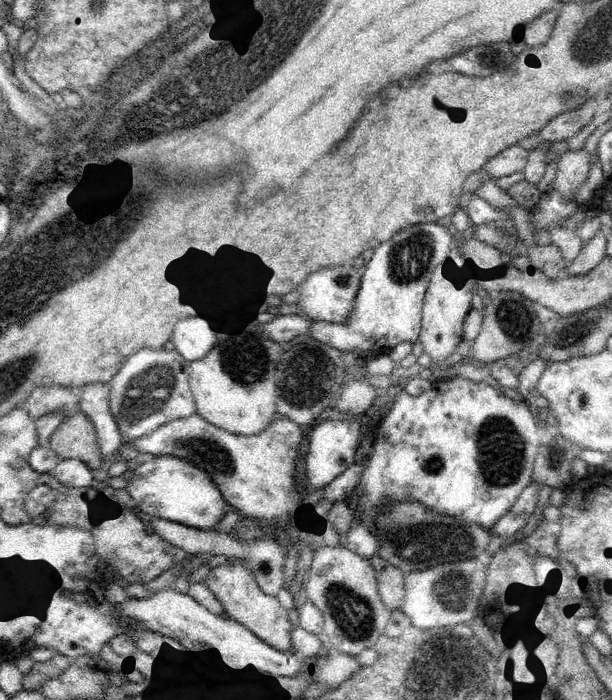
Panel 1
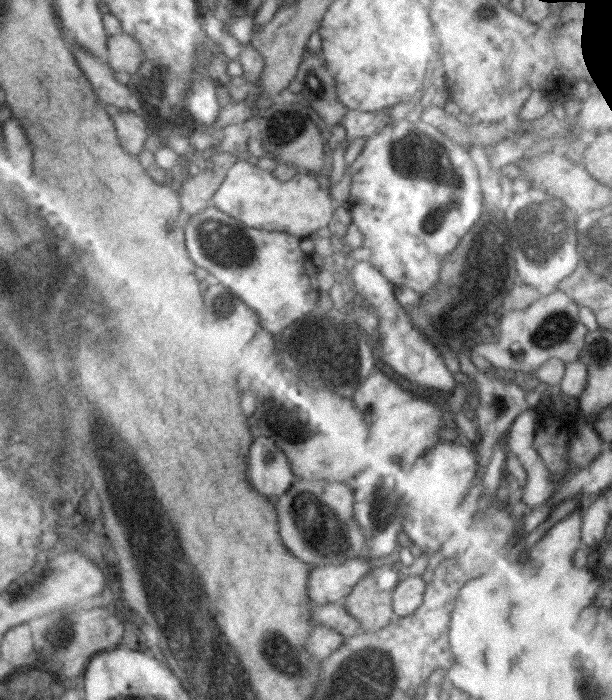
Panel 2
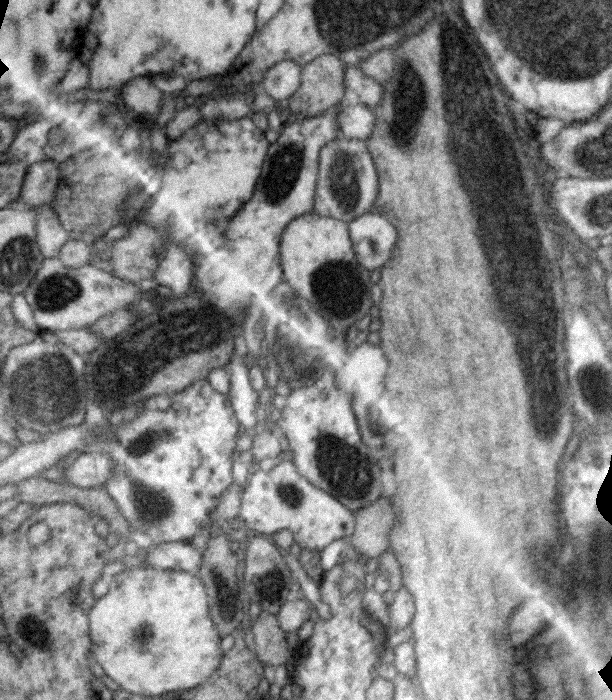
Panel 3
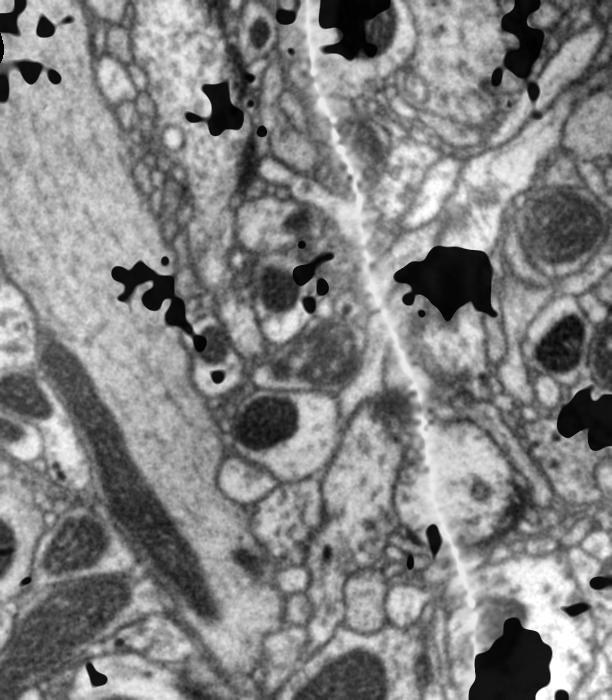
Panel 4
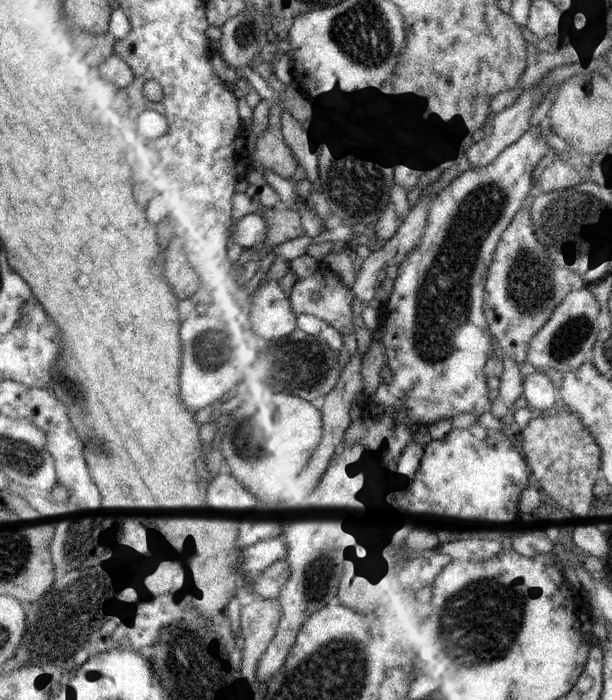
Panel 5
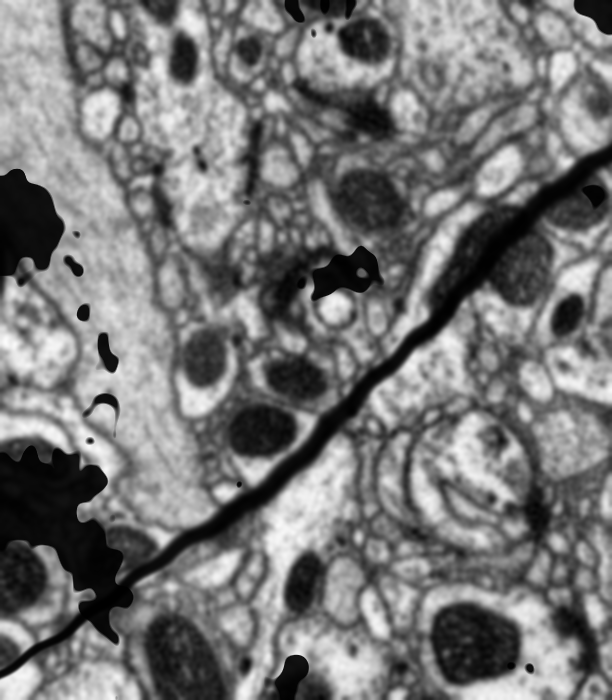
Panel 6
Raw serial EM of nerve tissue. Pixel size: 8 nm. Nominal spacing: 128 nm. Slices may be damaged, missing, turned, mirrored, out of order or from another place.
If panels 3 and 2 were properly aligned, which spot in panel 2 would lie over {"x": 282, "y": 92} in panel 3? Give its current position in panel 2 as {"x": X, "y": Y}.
{"x": 402, "y": 585}

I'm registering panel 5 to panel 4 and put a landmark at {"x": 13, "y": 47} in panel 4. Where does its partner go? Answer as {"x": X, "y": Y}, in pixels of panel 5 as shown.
{"x": 13, "y": 68}

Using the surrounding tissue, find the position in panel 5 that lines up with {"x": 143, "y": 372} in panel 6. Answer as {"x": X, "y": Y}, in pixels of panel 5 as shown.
{"x": 135, "y": 371}

